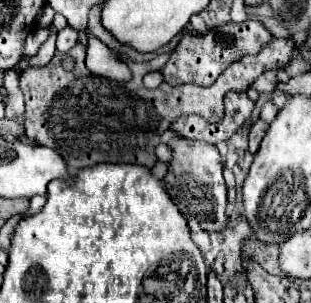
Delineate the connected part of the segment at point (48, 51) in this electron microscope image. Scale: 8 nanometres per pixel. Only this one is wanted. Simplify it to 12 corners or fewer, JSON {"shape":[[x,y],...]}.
{"shape":[[55,31],[35,57],[23,59],[17,71],[25,71],[33,63],[49,63],[55,55]]}

